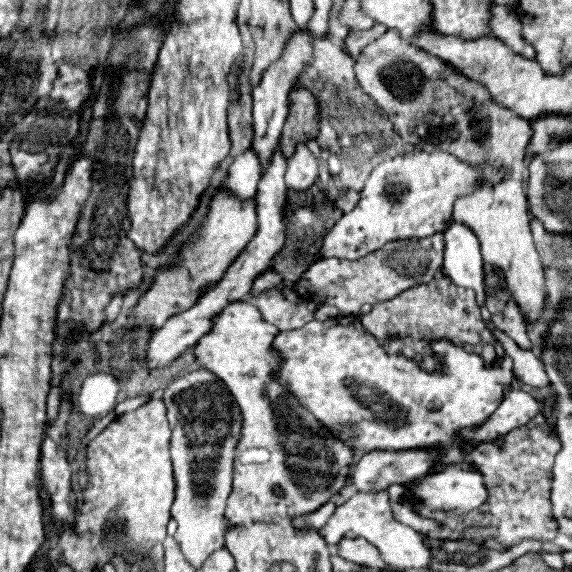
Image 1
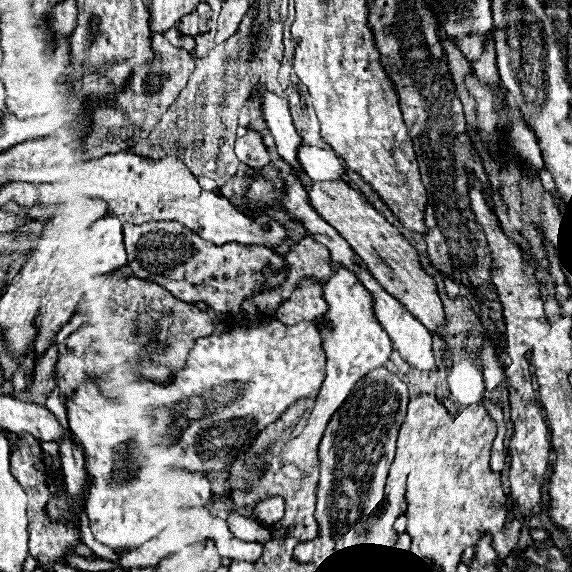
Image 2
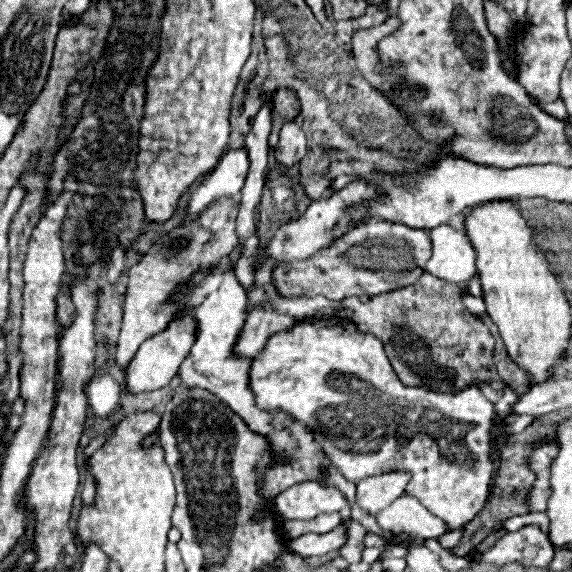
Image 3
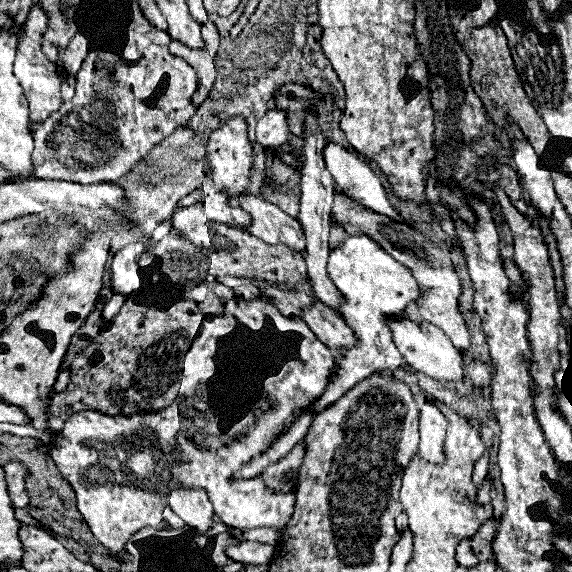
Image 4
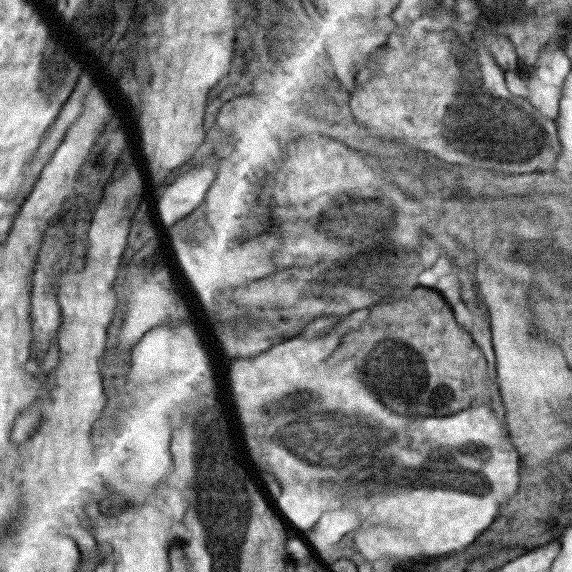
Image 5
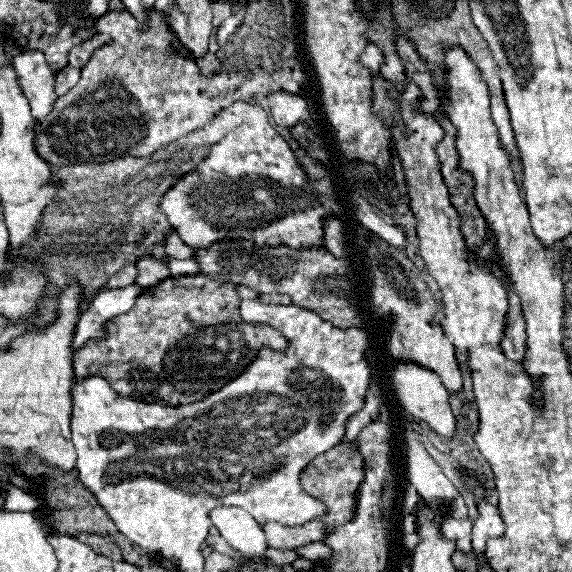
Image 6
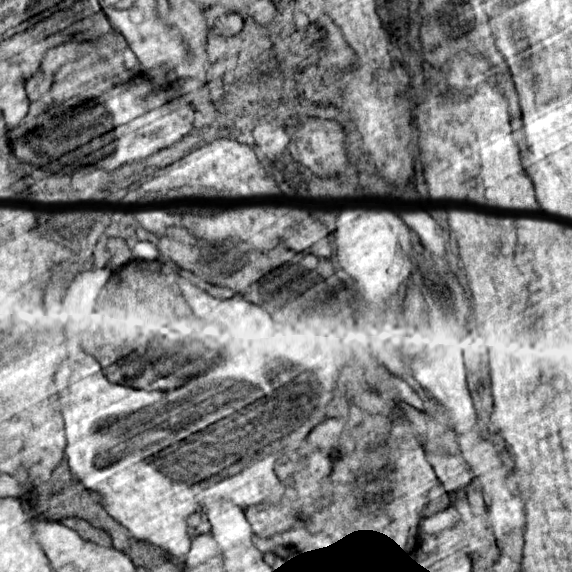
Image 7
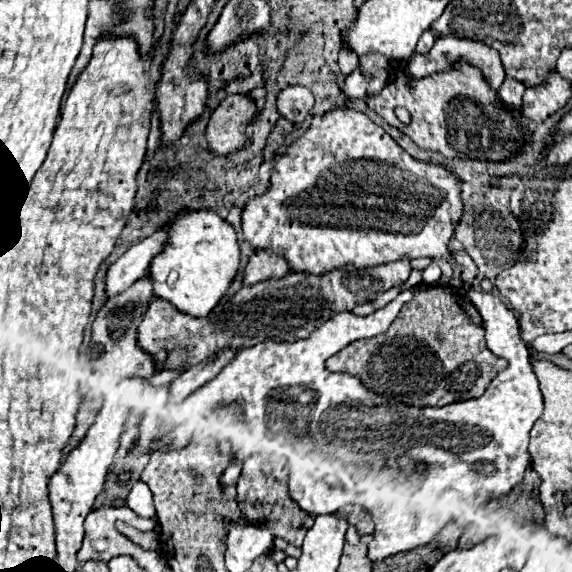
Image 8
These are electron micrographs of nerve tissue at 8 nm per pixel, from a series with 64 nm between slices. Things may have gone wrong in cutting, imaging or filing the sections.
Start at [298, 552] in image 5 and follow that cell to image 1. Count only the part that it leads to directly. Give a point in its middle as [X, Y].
[367, 514]

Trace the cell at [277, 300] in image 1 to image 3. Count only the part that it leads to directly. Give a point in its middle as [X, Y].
[264, 320]

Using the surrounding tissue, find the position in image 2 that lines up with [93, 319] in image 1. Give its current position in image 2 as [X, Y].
[467, 312]

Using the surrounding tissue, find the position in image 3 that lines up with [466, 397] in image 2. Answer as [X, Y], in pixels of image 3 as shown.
[103, 409]

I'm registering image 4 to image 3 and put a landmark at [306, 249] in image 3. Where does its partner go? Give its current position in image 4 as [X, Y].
[254, 230]

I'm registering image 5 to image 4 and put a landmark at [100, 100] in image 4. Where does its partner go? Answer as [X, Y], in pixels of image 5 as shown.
[477, 93]

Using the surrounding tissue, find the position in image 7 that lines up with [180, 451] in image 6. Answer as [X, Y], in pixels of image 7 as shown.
[166, 434]

